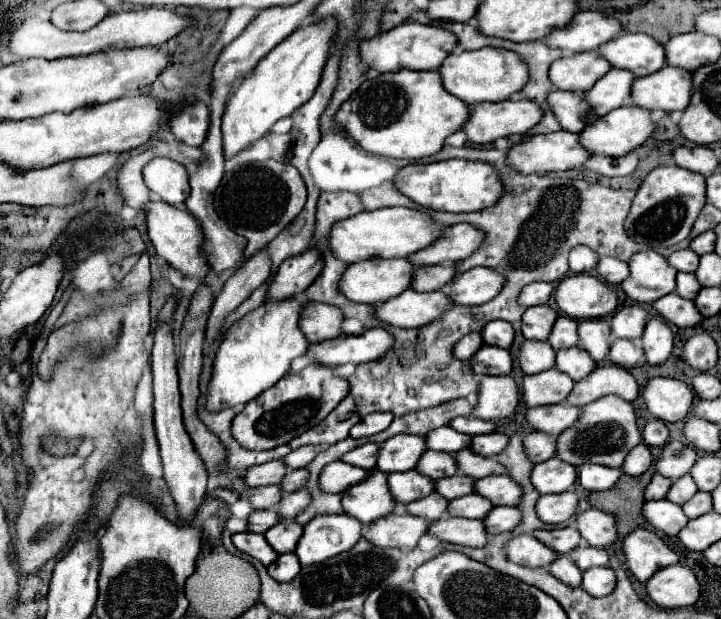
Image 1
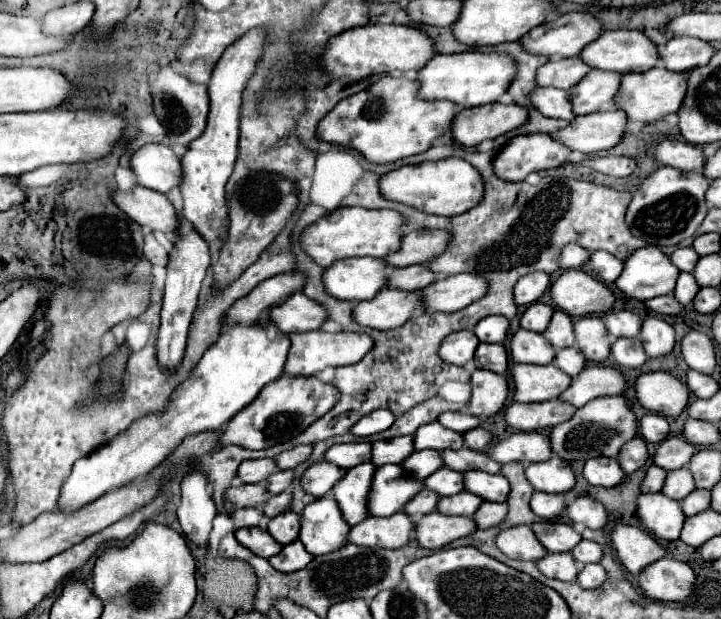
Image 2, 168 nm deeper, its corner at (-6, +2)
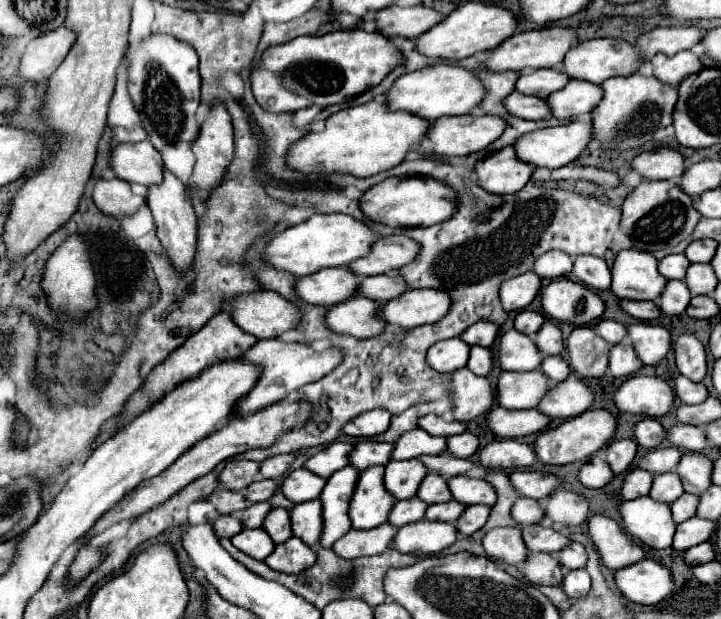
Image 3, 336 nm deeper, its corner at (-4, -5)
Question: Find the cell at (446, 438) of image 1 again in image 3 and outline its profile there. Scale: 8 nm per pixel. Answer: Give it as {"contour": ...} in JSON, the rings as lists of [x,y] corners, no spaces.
{"contour":[[[415,429],[399,437],[399,443],[395,443],[393,459],[403,461],[419,455],[439,455],[445,451],[447,451],[447,441],[443,437],[433,437],[423,429]]]}

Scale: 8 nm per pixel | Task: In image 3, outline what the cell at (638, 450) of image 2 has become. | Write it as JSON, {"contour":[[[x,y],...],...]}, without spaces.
{"contour":[[[631,439],[613,441],[613,443],[605,449],[607,463],[609,463],[609,467],[611,467],[611,471],[613,471],[615,475],[627,473],[627,469],[631,467],[631,463],[633,463],[633,459],[635,459],[635,453],[637,453],[637,443],[631,441]]]}

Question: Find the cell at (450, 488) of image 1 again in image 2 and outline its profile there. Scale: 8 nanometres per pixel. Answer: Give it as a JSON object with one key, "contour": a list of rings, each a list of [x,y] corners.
{"contour":[[[439,468],[435,470],[431,476],[425,478],[425,488],[437,492],[439,496],[453,496],[459,494],[465,486],[463,486],[463,474],[449,470],[449,468]]]}

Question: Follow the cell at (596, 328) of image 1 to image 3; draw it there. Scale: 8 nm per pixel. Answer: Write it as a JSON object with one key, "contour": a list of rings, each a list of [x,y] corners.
{"contour":[[[575,327],[567,339],[571,369],[583,377],[601,377],[605,373],[609,349],[611,345],[591,327]]]}

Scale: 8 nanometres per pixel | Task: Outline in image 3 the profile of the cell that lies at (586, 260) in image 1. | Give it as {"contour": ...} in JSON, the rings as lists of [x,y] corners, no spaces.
{"contour":[[[547,251],[535,261],[535,273],[541,279],[559,279],[567,277],[573,269],[573,257],[565,251]]]}

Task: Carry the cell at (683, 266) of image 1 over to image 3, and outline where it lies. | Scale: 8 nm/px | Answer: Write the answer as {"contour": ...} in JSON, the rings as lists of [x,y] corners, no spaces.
{"contour":[[[667,255],[659,261],[659,273],[667,279],[685,279],[689,259],[685,255]]]}

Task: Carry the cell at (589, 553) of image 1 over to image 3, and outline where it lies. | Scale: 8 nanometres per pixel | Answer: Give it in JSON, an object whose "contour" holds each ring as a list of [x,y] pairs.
{"contour":[[[571,543],[563,551],[559,551],[559,561],[567,571],[581,569],[587,565],[587,551],[581,543]]]}

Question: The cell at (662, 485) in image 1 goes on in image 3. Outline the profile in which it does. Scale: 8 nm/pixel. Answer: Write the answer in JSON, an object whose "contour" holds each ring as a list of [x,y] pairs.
{"contour":[[[635,469],[625,477],[621,495],[623,495],[623,499],[637,499],[637,497],[643,497],[643,495],[649,495],[651,483],[653,483],[651,473],[647,473],[643,469]]]}

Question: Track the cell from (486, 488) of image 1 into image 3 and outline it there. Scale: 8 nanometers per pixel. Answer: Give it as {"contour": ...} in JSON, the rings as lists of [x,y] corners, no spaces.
{"contour":[[[453,477],[449,479],[449,487],[453,493],[453,499],[465,505],[475,505],[475,503],[483,503],[493,507],[497,501],[497,491],[491,483],[487,483],[485,479],[475,479],[475,477]]]}

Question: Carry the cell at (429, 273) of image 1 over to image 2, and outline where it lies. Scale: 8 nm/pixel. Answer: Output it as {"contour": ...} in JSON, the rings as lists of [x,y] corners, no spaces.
{"contour":[[[405,266],[405,268],[395,268],[389,274],[389,286],[391,288],[399,288],[399,290],[423,290],[425,286],[429,286],[431,282],[435,282],[435,274],[429,272],[427,266]]]}

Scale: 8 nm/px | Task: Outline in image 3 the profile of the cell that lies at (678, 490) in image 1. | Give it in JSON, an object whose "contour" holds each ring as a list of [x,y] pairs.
{"contour":[[[663,473],[653,479],[653,487],[651,487],[649,497],[655,501],[661,501],[661,503],[673,503],[683,493],[685,491],[683,491],[679,475],[677,473]]]}

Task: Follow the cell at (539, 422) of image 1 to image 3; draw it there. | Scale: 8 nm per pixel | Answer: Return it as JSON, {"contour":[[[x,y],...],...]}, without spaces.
{"contour":[[[493,407],[487,415],[487,425],[499,437],[525,437],[545,431],[551,425],[551,417],[543,415],[539,409],[507,411],[503,407]]]}

